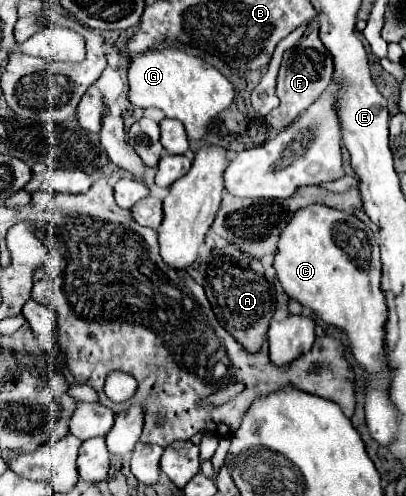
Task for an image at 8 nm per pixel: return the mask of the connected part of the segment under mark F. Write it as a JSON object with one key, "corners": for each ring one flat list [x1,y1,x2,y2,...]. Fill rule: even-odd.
{"corners":[[312,20,306,30,306,38,300,38,298,44,286,50,284,54,276,86,276,96,280,98,280,106,274,108,270,114,266,114,266,124,276,130,282,130,290,122,294,122,294,118,300,112,304,112,330,86,332,74,334,74,334,62,326,46,322,46,322,40,318,38,318,22]]}

